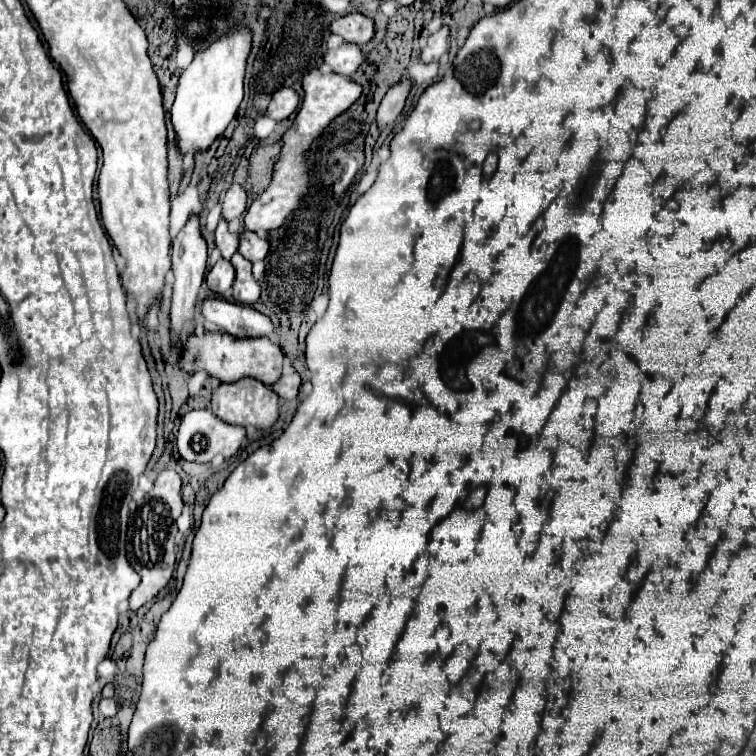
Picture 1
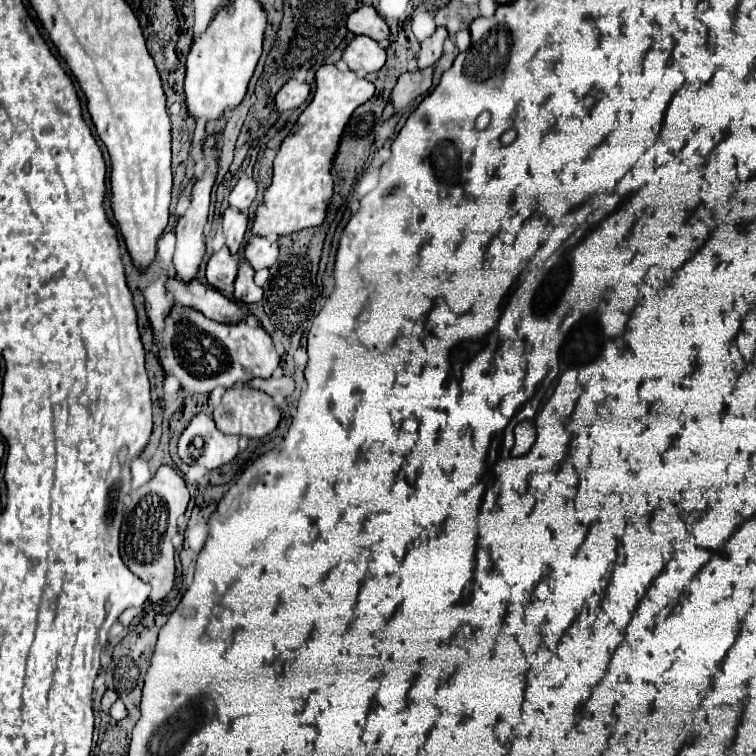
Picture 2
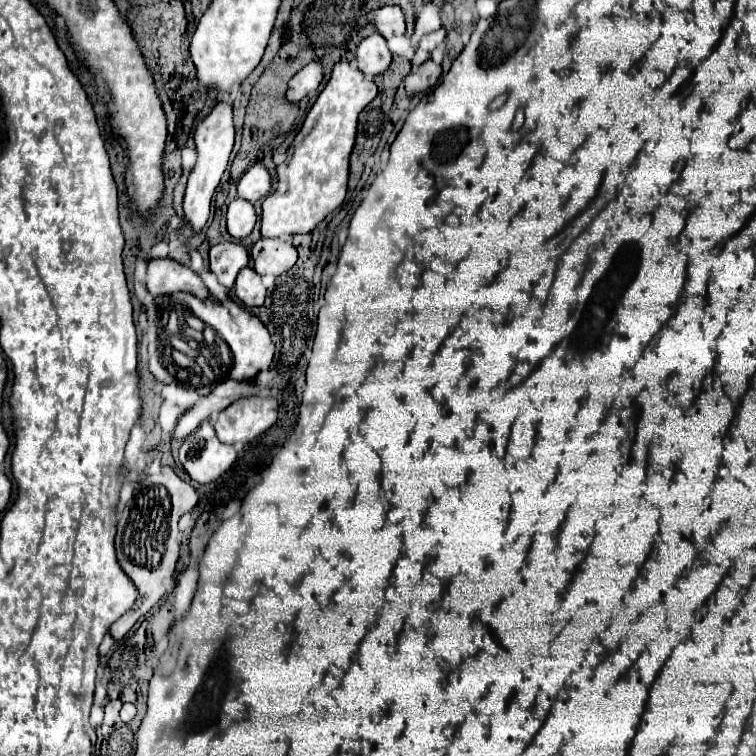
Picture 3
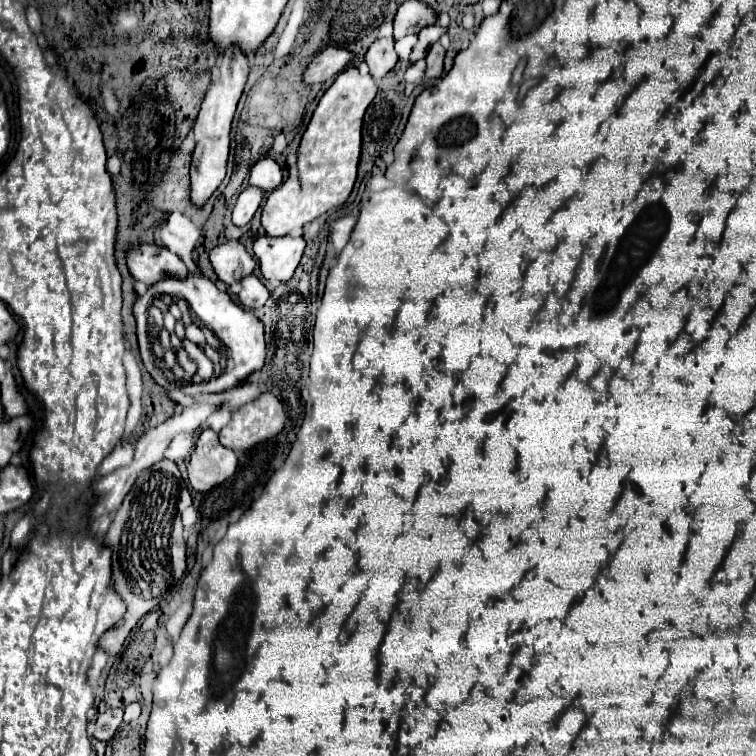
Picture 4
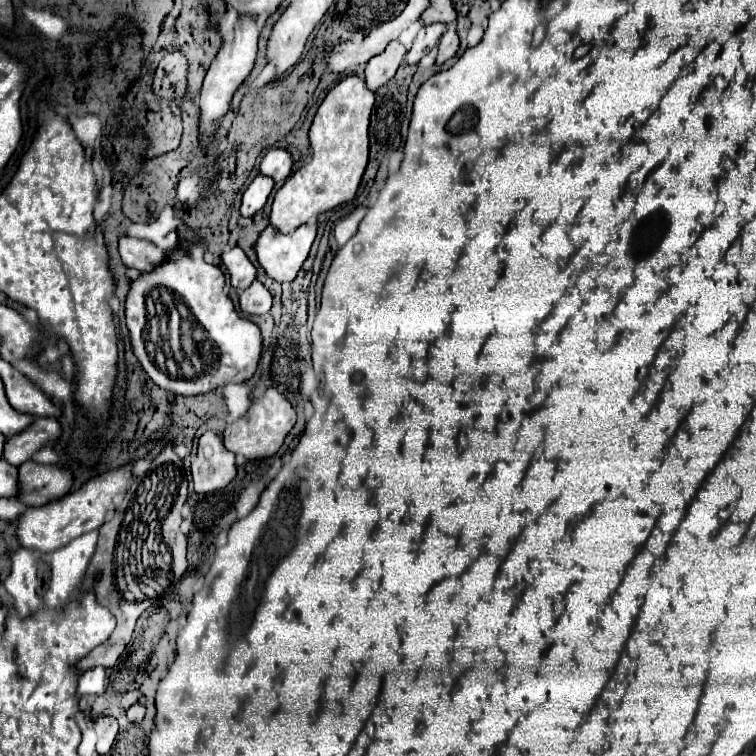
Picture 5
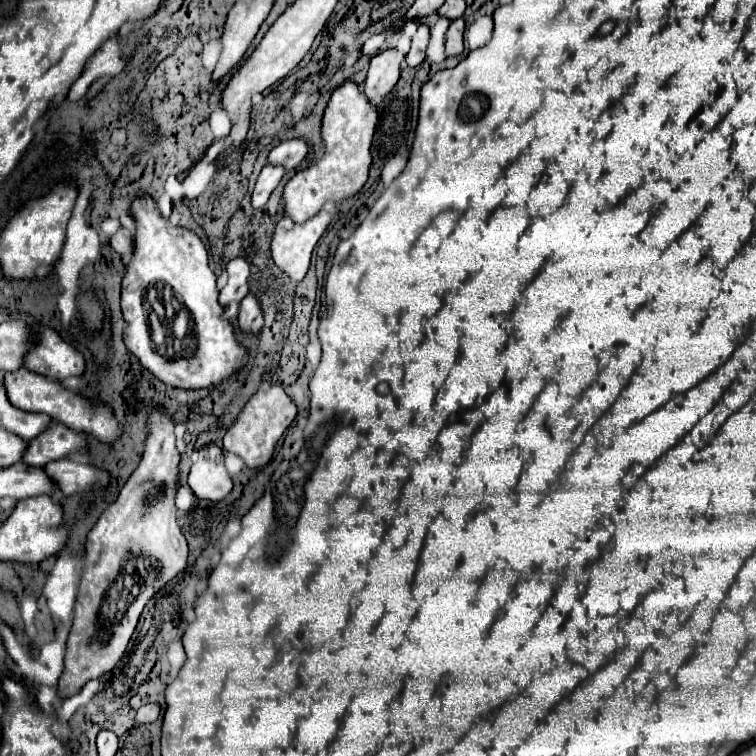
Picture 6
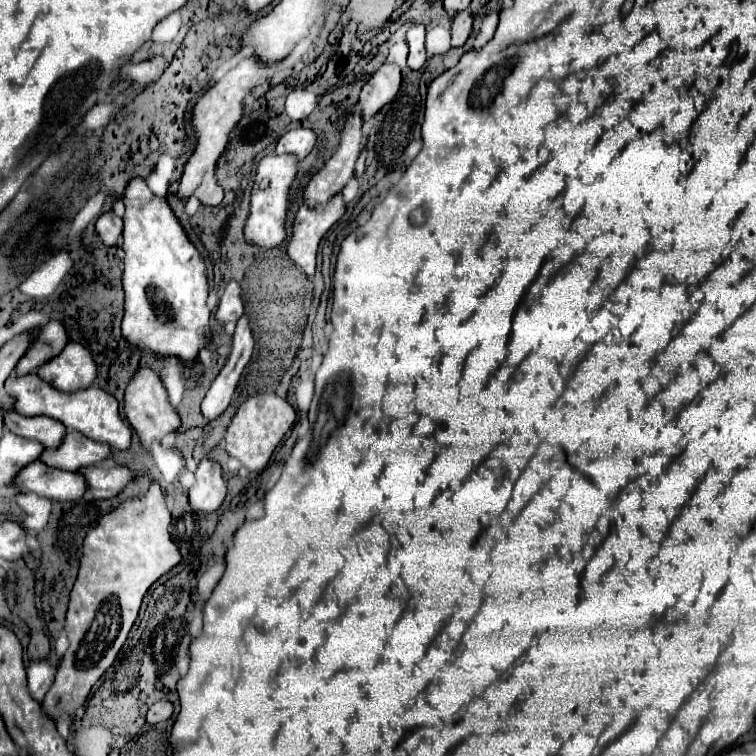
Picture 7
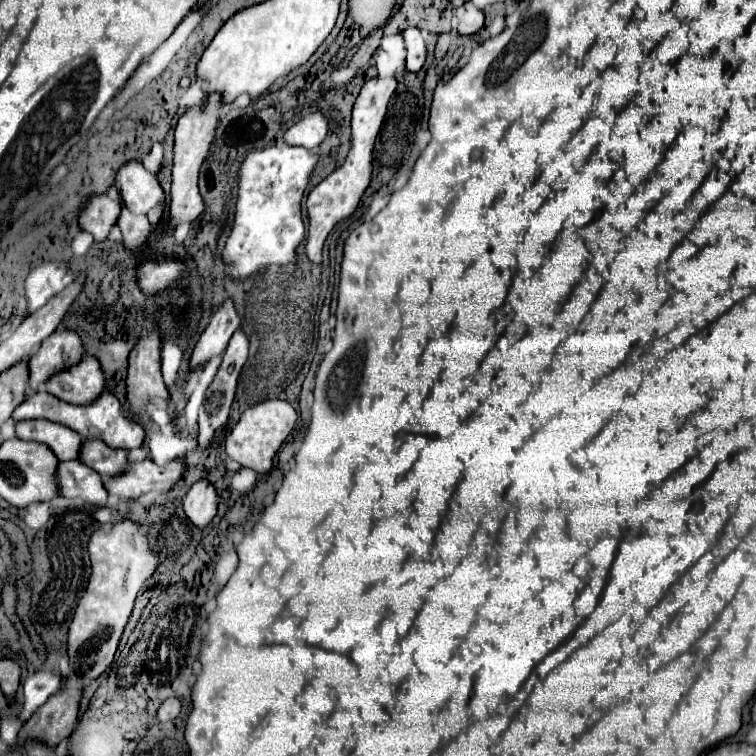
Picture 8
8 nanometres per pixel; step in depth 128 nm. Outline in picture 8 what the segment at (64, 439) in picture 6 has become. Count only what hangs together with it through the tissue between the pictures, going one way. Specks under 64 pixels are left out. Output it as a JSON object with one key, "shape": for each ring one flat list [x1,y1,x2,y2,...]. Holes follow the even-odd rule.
{"shape":[[92,440,82,444,80,460,86,466,94,468,100,476,110,480,112,476,120,476,120,472,124,472,124,468,128,466,128,452,108,448,102,440]]}

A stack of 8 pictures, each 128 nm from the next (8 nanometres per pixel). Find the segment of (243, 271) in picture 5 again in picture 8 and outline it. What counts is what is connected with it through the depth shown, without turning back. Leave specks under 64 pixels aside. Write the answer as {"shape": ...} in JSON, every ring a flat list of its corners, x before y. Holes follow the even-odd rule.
{"shape":[[228,298,218,312,212,316,210,324,202,330,192,354,190,354,190,372,196,372,200,366,210,362,212,358,220,356,226,350,226,344,234,330,238,330,240,318,234,310,232,300]]}

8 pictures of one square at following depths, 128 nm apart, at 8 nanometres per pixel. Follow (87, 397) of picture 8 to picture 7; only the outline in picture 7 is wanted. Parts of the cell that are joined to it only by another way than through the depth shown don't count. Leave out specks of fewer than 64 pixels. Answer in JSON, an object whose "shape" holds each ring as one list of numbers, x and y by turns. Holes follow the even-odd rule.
{"shape":[[70,342,56,358,38,368,38,376,60,392,76,392,88,388,96,378,96,364,82,344]]}

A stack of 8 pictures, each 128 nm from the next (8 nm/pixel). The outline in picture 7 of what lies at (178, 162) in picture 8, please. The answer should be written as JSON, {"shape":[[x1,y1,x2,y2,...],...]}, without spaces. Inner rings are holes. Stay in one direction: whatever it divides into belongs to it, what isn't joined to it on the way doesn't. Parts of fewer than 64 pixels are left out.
{"shape":[[246,56,236,68,232,68,224,78,220,78,214,86,210,86,194,104,192,108,192,132,196,138,194,152,190,154,188,162,184,164,184,174,178,186,178,198,188,200,196,196,206,206,218,206,224,198,224,190,216,180,216,162,228,146,230,132,238,126,242,118,242,100,248,90,258,86,262,80,268,80,274,74,276,66,262,66,252,56]]}

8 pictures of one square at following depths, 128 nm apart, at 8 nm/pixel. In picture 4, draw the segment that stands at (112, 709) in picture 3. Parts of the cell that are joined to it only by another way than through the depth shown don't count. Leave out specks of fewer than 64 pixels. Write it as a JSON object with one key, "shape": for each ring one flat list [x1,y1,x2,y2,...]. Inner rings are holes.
{"shape":[[120,708,106,710,106,712,104,712,102,716,98,716,98,720,96,720,94,738,100,740,100,742,108,742,108,740,114,736,114,732,116,732,116,728,118,728,120,722,122,722,122,710,120,710]]}

